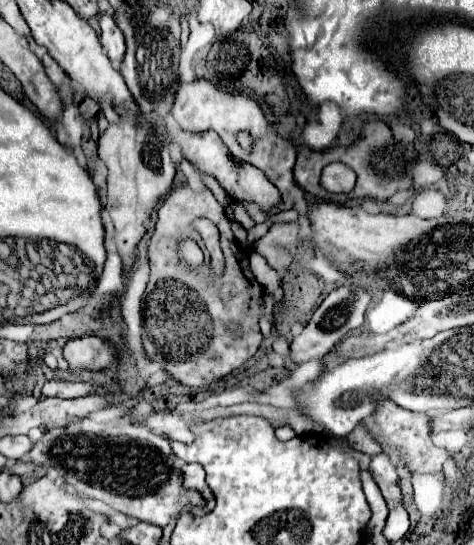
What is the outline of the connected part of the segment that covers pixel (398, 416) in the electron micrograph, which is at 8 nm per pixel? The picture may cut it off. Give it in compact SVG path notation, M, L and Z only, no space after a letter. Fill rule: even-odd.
M383 400L371 414L369 422L365 424L367 432L381 444L383 448L389 448L395 452L409 474L439 474L443 472L443 462L451 456L445 448L437 448L431 440L431 418L427 414L413 414L411 410L405 410L397 406L393 400Z

